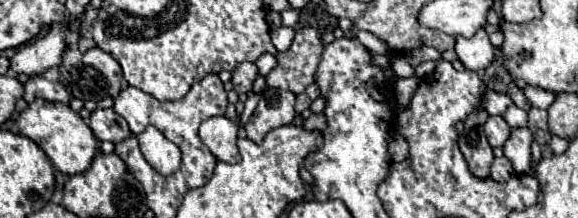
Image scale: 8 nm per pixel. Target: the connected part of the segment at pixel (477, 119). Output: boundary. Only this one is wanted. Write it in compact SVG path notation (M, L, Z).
M480 102L478 108L472 114L468 114L468 118L464 120L464 132L458 138L458 146L466 158L472 174L478 178L488 178L492 160L494 160L492 146L488 144L486 132L484 132L486 118L490 118L490 114L486 114L486 110Z

